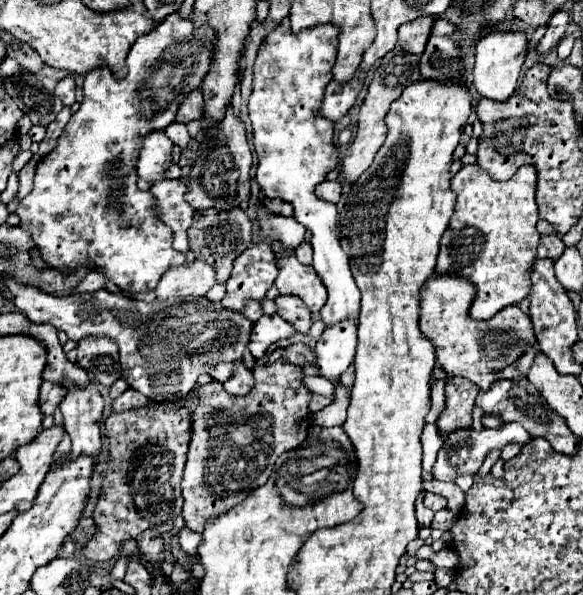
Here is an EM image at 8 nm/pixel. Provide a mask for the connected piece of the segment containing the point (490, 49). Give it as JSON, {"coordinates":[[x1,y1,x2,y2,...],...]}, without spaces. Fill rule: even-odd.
{"coordinates":[[490,32,476,44,474,62,474,88,480,96,490,100,508,100,518,86,518,76,526,56,526,36,522,32]]}

